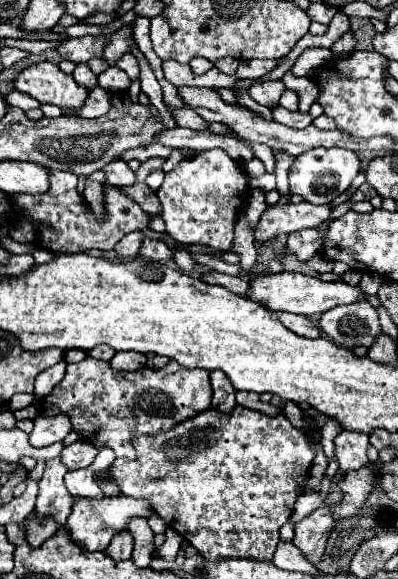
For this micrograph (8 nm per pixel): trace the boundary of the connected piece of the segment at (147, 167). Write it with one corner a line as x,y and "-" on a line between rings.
159,157
150,158
143,162
140,168
135,172
136,181
144,181
153,170
161,169
164,162
164,159
160,159

